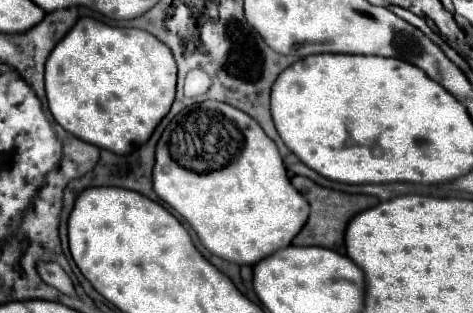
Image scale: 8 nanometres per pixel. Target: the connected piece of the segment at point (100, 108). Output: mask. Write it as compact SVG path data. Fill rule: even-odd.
M80 18L46 60L46 98L54 120L70 134L116 154L128 154L136 146L136 140L144 144L150 138L158 122L168 114L174 92L176 64L170 48L150 32L138 28L116 28L96 18Z

